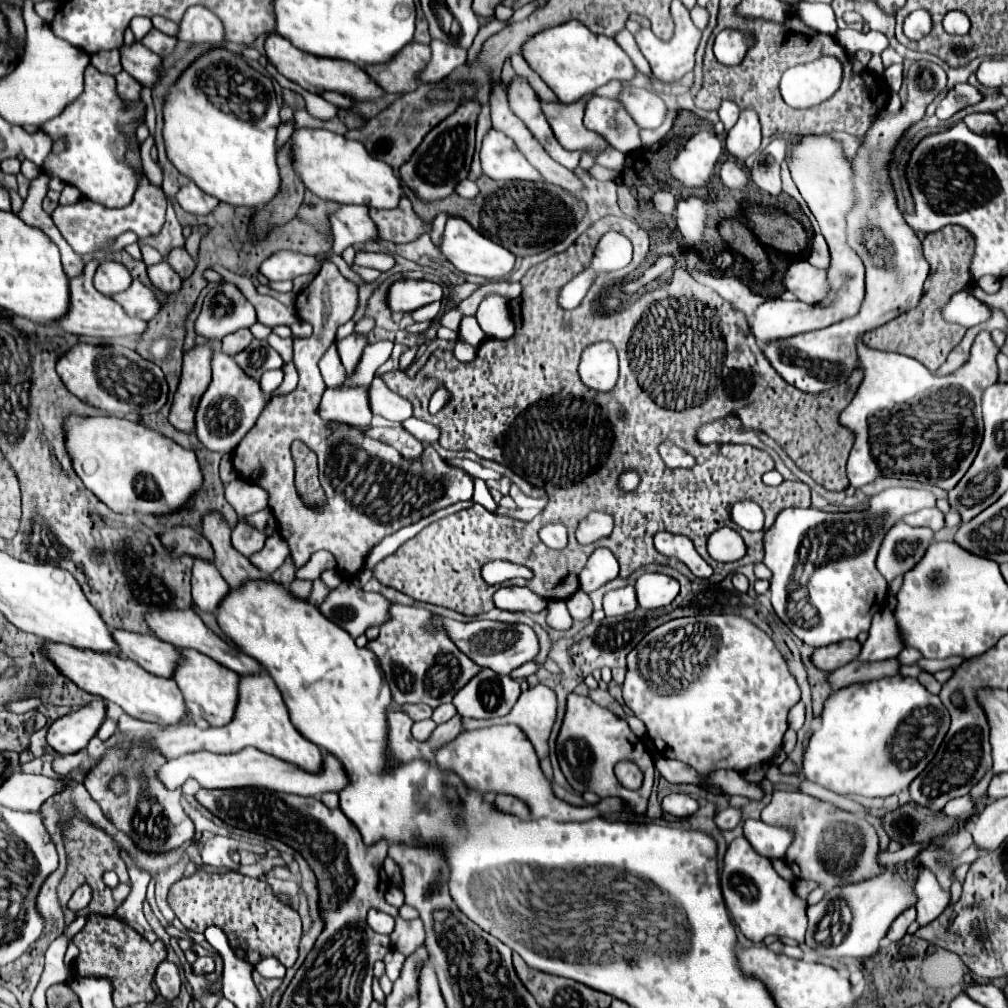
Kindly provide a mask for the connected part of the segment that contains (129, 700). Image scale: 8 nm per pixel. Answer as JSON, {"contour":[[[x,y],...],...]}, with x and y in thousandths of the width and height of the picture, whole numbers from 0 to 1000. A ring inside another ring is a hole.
{"contour":[[[44,636],[44,650],[54,658],[54,662],[58,662],[58,666],[62,666],[62,670],[65,670],[79,684],[119,699],[127,709],[135,713],[173,719],[179,717],[185,709],[185,699],[177,680],[171,674],[163,674],[147,668],[145,664],[141,664],[137,658],[129,654],[121,654],[117,650],[105,650],[97,646],[83,646],[77,642],[50,638],[50,636]]]}

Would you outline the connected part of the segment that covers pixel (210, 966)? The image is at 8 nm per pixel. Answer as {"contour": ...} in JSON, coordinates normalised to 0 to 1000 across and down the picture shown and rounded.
{"contour":[[[206,947],[206,949],[196,949],[192,955],[190,955],[190,963],[192,967],[202,967],[202,965],[208,965],[212,963],[212,951]]]}

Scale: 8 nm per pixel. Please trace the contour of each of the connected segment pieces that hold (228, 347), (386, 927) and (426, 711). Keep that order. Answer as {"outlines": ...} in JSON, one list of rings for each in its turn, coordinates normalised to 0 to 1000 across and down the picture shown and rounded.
{"outlines":[[[[236,326],[234,330],[228,330],[226,334],[220,336],[220,348],[222,348],[224,352],[234,352],[234,350],[238,350],[240,346],[244,346],[250,336],[252,336],[252,334],[250,334],[248,326]]],[[[367,902],[363,914],[365,914],[365,918],[367,918],[373,926],[383,926],[383,928],[387,928],[389,922],[391,922],[391,912],[389,912],[387,908],[375,904],[375,902]]],[[[403,699],[403,701],[395,701],[395,703],[401,703],[407,707],[407,713],[409,715],[419,715],[419,713],[425,713],[429,711],[429,703],[425,699]]]]}

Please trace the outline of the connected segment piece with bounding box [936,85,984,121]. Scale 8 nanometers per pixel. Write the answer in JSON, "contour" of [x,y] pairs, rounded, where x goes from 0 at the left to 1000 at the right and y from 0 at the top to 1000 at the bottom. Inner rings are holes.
{"contour":[[[948,84],[948,86],[944,86],[944,88],[940,90],[940,94],[935,98],[935,102],[931,104],[929,114],[931,114],[931,118],[938,120],[938,118],[942,118],[946,112],[950,112],[952,108],[956,108],[956,106],[960,106],[960,104],[968,104],[968,102],[972,102],[974,98],[976,98],[976,94],[974,94],[968,86],[964,86],[964,84]]]}

